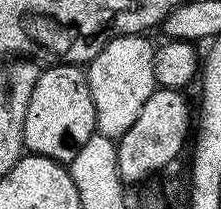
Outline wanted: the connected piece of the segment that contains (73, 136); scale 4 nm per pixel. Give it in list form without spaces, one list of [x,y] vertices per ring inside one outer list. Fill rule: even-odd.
[[[53,64],[42,69],[27,104],[27,118],[23,120],[24,149],[67,164],[75,160],[79,148],[95,133],[95,100],[91,100],[88,73],[77,64]]]

